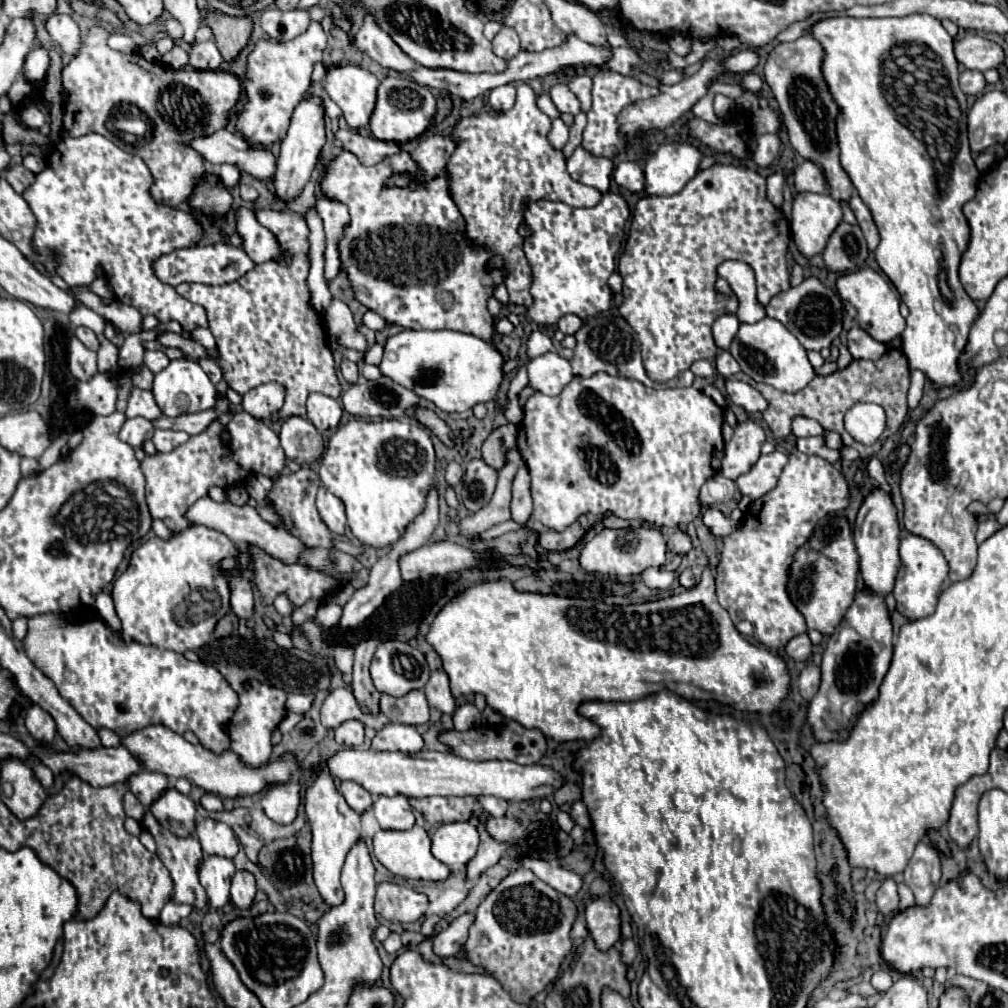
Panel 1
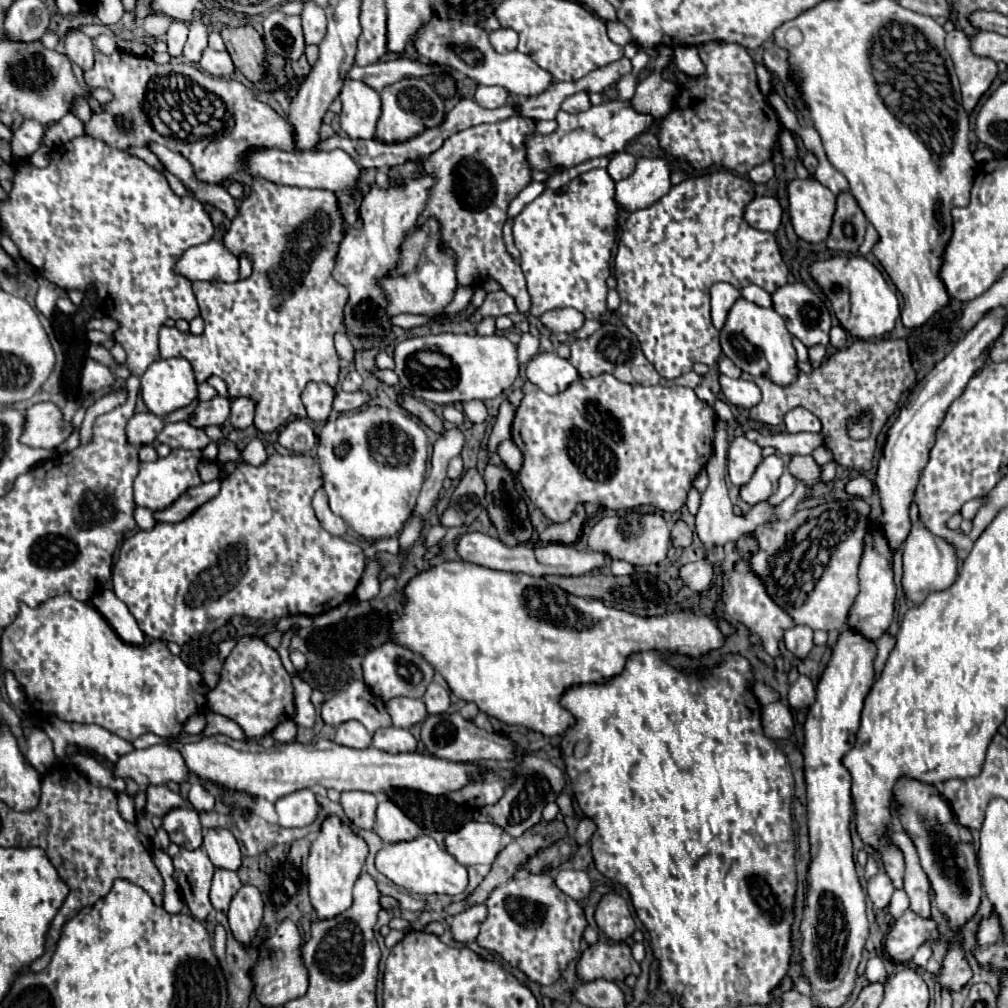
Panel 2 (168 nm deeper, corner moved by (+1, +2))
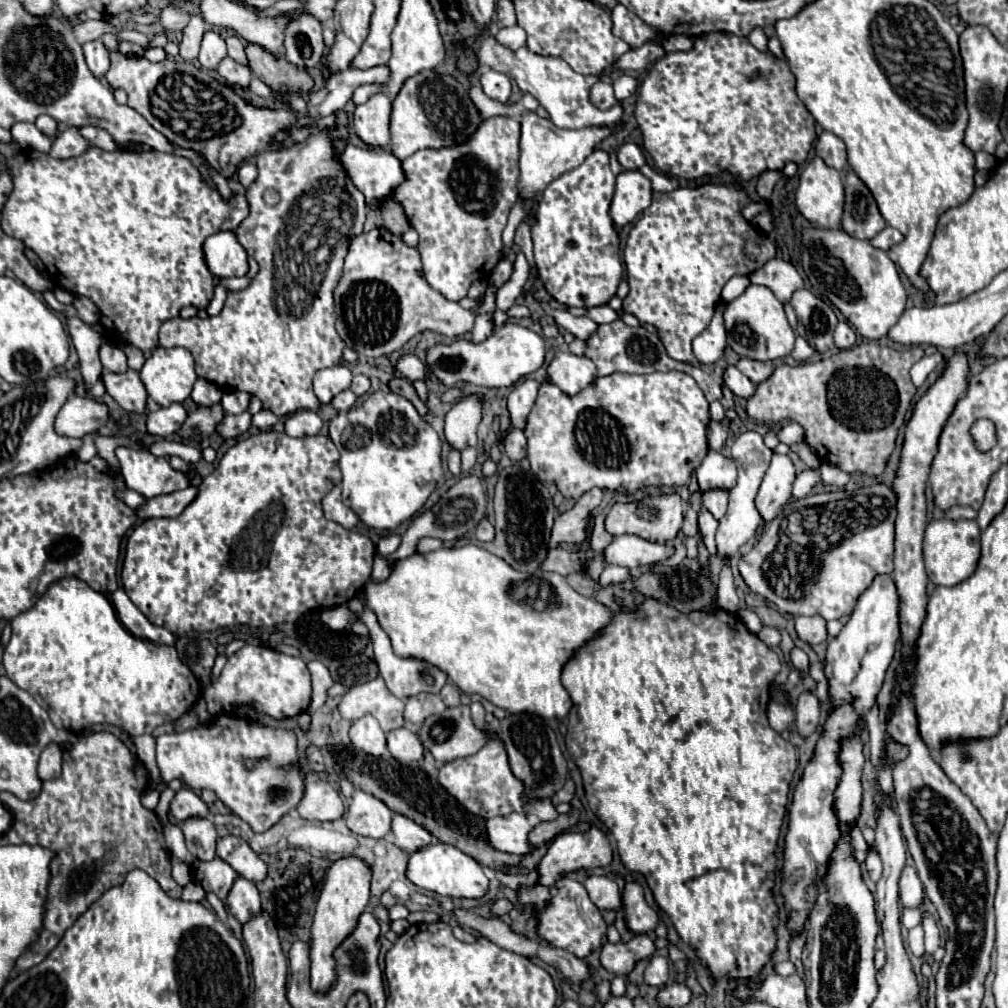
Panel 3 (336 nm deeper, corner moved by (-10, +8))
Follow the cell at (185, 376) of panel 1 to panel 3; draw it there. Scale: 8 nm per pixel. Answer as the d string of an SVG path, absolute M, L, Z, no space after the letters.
M157 348L139 372L147 394L159 404L169 406L189 398L197 380L195 360L185 348Z

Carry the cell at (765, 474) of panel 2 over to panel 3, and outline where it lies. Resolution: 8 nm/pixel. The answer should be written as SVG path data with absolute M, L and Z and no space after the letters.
M773 454L771 466L765 472L761 488L755 498L755 506L765 522L773 520L781 506L791 498L791 486L795 482L795 466L789 456Z

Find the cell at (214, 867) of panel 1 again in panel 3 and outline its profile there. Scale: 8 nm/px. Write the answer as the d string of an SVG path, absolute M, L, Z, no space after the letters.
M237 876L229 896L227 896L227 908L229 912L243 924L251 918L251 914L261 910L261 900L255 884L251 880L243 880L243 876Z

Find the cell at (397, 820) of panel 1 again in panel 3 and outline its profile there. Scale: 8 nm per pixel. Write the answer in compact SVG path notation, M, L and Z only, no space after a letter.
M393 814L391 832L393 832L395 846L399 846L407 852L415 852L433 840L431 832L427 832L423 826L415 824L411 818L399 816L399 814Z

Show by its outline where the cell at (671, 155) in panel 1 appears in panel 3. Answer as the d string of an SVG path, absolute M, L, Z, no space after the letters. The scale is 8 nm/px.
M639 170L621 172L615 184L615 196L611 202L611 218L617 228L633 222L641 210L651 204L653 186L651 180Z

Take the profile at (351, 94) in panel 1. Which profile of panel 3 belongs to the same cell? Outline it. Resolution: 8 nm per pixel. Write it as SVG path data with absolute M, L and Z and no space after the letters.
M373 94L365 104L355 106L353 132L367 144L387 146L389 144L389 116L391 100L387 94Z

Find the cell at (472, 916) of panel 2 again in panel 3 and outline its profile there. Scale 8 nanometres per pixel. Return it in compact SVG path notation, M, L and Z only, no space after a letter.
M497 898L493 904L491 904L491 908L489 908L489 912L491 912L491 916L503 916L503 914L507 914L509 910L511 910L511 902L509 900L505 900L505 898Z

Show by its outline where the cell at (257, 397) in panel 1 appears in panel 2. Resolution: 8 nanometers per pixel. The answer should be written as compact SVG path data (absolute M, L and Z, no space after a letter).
M248 398L236 400L236 408L232 406L230 424L234 430L246 430L248 426L252 426L252 402L248 402Z

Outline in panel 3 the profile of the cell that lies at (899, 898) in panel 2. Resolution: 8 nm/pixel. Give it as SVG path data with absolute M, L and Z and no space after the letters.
M903 908L901 912L901 924L905 928L913 928L921 922L921 908Z

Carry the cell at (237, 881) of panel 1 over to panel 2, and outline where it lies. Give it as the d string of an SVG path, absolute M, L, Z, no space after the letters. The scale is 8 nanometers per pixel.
M256 886L240 888L230 904L228 922L234 938L240 944L250 946L258 934L258 928L262 926L262 896Z

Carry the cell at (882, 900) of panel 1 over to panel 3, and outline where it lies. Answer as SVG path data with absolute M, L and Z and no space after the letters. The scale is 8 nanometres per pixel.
M869 850L867 860L865 860L865 866L867 866L869 878L871 878L873 882L877 882L877 880L879 880L879 876L881 876L883 864L881 864L881 860L879 860L879 856L877 856L877 852L875 852L875 850Z

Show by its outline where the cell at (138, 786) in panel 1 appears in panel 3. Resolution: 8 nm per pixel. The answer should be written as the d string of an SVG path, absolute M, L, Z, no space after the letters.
M181 788L171 800L171 814L177 822L183 822L191 816L207 816L209 808L191 788Z

